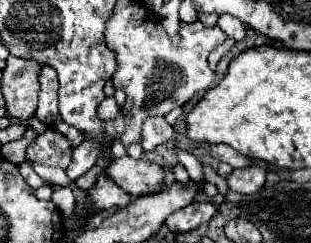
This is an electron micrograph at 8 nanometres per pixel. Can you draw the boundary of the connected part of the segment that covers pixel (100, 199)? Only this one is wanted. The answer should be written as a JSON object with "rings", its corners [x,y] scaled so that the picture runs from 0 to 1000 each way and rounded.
{"rings":[[[334,716],[315,724],[309,757],[283,782],[283,807],[309,840],[315,864],[341,864],[360,848],[405,848],[424,815],[392,774],[379,774],[360,741],[347,741]]]}

